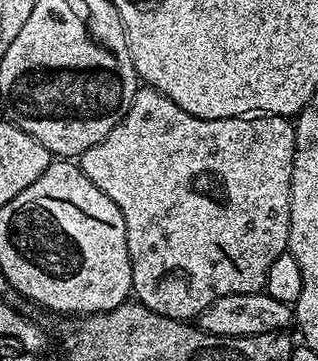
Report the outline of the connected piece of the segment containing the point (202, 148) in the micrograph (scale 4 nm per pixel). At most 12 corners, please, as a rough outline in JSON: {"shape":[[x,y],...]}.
{"shape":[[140,88],[80,155],[132,294],[194,320],[290,244],[294,122]]}

